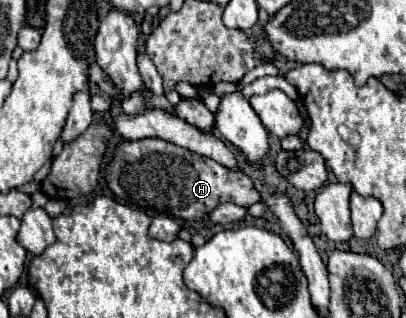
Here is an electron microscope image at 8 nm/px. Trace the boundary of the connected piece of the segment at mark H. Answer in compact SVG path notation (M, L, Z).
M159 138L117 144L113 160L105 166L103 178L109 190L125 204L149 216L169 214L189 222L209 216L219 204L229 200L239 206L251 206L261 200L261 194L243 172L229 172L211 158L193 154L191 150Z

